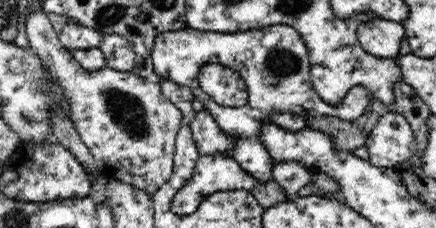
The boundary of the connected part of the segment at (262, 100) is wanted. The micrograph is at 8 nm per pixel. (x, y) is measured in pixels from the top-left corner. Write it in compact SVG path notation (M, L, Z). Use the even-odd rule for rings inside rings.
M273 25L240 33L201 32L188 27L161 33L153 43L152 61L158 80L168 78L175 84L181 84L181 87L191 89L194 100L203 102L204 110L216 119L220 129L225 134L236 135L238 140L230 156L261 183L273 179L272 170L276 164L257 137L261 126L271 123L269 114L281 110L298 114L305 119L312 115L325 115L353 121L365 114L365 109L373 100L365 86L353 86L337 106L323 103L321 96L312 88L311 63L303 37L297 30L286 25ZM213 63L232 68L241 75L247 86L247 103L238 107L221 106L202 92L198 82L199 71L203 66Z

